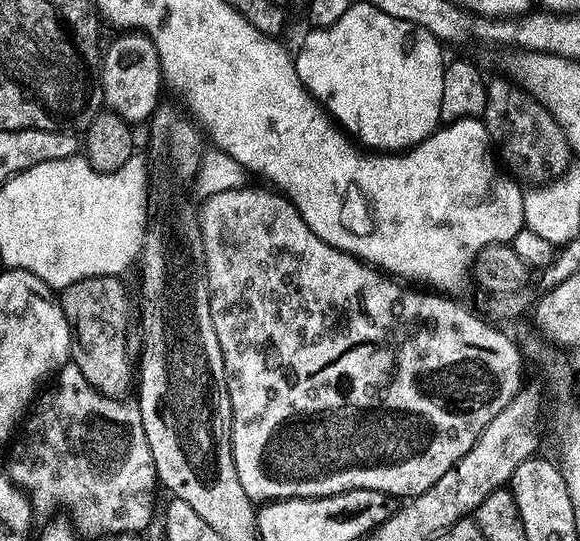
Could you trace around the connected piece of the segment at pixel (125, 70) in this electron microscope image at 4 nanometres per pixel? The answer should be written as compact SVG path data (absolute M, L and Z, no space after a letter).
M129 31L119 37L111 46L106 46L101 57L101 80L103 83L103 99L106 108L119 116L122 121L128 123L143 123L150 118L151 114L159 108L161 98L159 89L164 88L163 72L159 66L157 47L147 37L138 31Z

